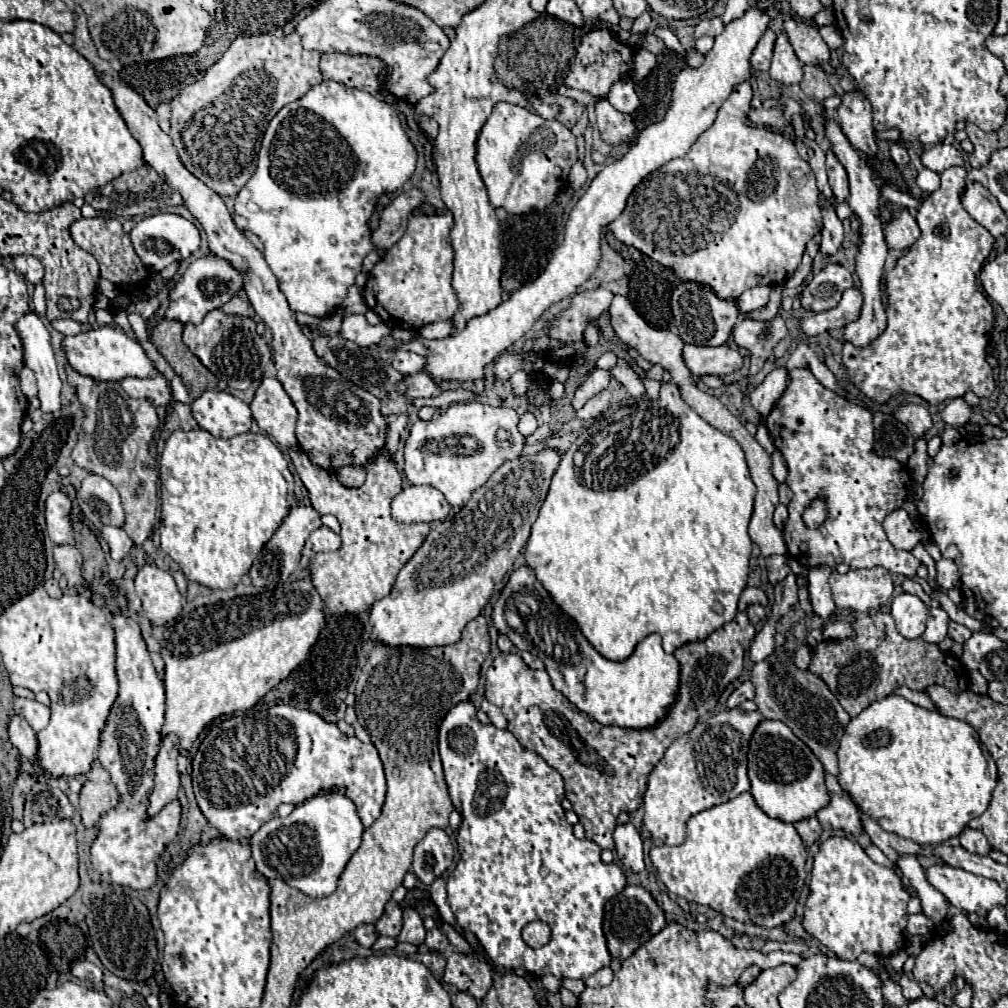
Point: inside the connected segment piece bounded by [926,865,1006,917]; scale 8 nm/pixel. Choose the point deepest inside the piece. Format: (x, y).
(974, 894)

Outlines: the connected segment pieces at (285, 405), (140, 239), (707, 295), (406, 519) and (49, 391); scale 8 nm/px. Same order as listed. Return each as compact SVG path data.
M264 377L256 389L256 397L250 403L252 417L256 419L262 433L274 439L278 445L292 447L296 445L296 419L298 411L290 401L288 393L282 389L276 377Z
M158 213L152 217L142 219L132 231L130 231L130 241L134 245L136 255L142 259L148 271L162 271L166 265L182 261L190 257L194 251L200 247L200 233L196 225L182 215L174 213Z
M682 283L672 291L672 315L678 335L692 345L724 345L738 319L738 309L732 301L716 297L716 293L700 283Z
M408 485L392 501L392 517L398 523L444 521L448 513L448 501L430 485Z
M28 311L16 321L16 329L22 337L24 365L30 367L38 379L38 399L42 403L40 409L60 409L60 377L56 371L56 359L50 347L50 333L46 325L36 313Z

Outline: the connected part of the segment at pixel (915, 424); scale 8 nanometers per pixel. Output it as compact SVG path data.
M912 403L902 405L902 407L894 413L894 417L896 417L900 423L904 423L904 425L908 427L908 431L910 431L916 439L918 439L918 437L924 437L926 431L934 425L928 409L922 407L922 405L912 405Z

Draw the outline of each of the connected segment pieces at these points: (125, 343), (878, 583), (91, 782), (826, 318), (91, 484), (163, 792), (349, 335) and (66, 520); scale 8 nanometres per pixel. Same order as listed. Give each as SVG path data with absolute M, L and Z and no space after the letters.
M96 327L90 331L82 331L74 337L64 337L62 351L68 365L84 377L92 377L96 381L122 381L124 377L154 377L158 371L154 363L148 359L140 343L136 343L130 335L116 327Z
M882 567L848 571L846 575L832 573L830 587L836 607L852 611L878 611L892 597L894 585L890 571Z
M98 759L84 777L86 781L82 783L80 791L80 815L84 827L96 827L98 819L118 803L118 793Z
M850 287L850 289L846 289L846 293L842 295L842 301L834 309L816 313L812 317L798 319L798 329L802 333L808 333L808 337L814 337L824 331L844 327L850 321L858 319L860 309L862 309L862 293L860 293L860 289Z
M88 473L82 481L82 487L78 491L80 499L86 501L92 509L96 507L96 511L100 513L100 519L104 525L114 525L114 527L122 527L124 523L124 511L122 511L122 503L120 503L120 495L114 489L114 485L96 475L96 473Z
M170 733L170 737L162 739L162 749L156 757L156 777L154 777L154 789L150 793L150 807L148 813L156 815L166 803L176 799L180 789L180 773L176 769L176 757L178 757L178 737Z
M346 315L342 321L342 337L358 343L360 347L370 347L378 343L382 337L390 335L392 329L386 323L370 325L364 315Z
M62 491L52 493L46 501L46 525L56 545L76 545L72 531L72 501Z

